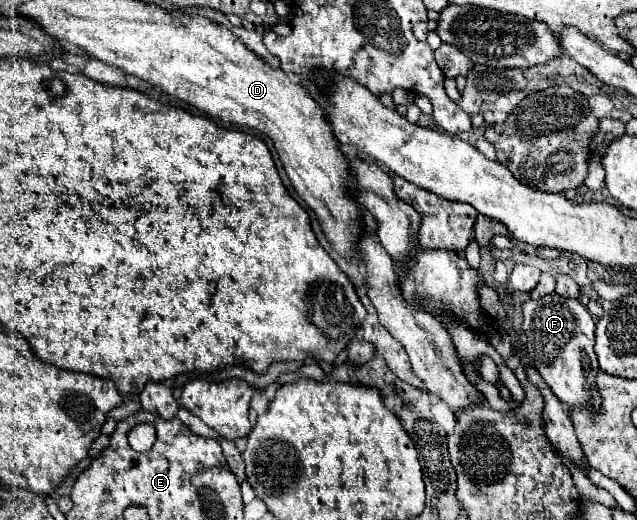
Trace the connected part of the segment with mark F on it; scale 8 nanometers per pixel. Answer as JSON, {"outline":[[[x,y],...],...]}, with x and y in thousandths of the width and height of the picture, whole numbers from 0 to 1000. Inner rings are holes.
{"outline":[[[860,567],[848,579],[826,579],[819,587],[823,617],[819,637],[826,644],[826,683],[863,740],[867,756],[882,771],[889,787],[917,783],[932,771],[936,794],[942,787],[942,760],[936,756],[936,717],[942,717],[932,679],[932,633],[936,621],[923,594],[907,575],[889,575],[879,567]]]}

